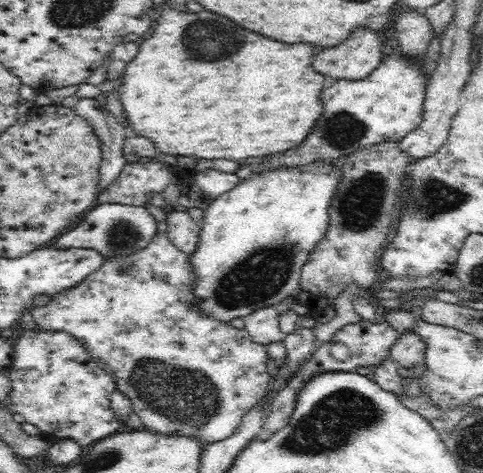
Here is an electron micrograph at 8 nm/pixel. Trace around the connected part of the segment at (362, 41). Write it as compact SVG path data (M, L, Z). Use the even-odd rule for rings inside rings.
M366 27L354 29L353 33L350 33L350 36L344 42L338 44L338 46L333 46L332 48L322 50L320 54L316 54L314 62L312 62L314 64L312 68L316 72L324 74L327 81L338 79L357 81L366 78L368 74L378 68L383 59L381 32Z

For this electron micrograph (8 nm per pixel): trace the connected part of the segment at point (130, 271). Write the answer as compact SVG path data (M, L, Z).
M163 229L153 237L150 245L146 246L144 250L138 250L138 252L134 252L130 256L106 258L102 266L84 278L80 284L52 295L51 301L47 305L35 306L30 312L40 330L64 331L70 333L82 343L84 349L90 353L90 357L114 379L116 389L131 400L133 412L142 419L142 427L146 426L151 432L164 435L194 437L194 439L198 439L204 444L218 442L232 436L237 431L242 416L250 409L253 409L269 392L271 378L266 370L268 368L266 360L269 359L267 348L263 344L254 342L245 328L237 329L229 322L218 321L208 317L206 313L200 313L200 309L194 305L194 293L192 293L194 282L196 282L196 273L192 271L192 265L190 265L189 258L191 256L181 252L170 241Z

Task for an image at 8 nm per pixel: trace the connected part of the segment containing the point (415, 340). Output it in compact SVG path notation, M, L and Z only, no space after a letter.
M407 330L397 336L396 342L389 350L389 357L395 359L398 366L416 368L424 363L424 352L424 340L414 331Z

